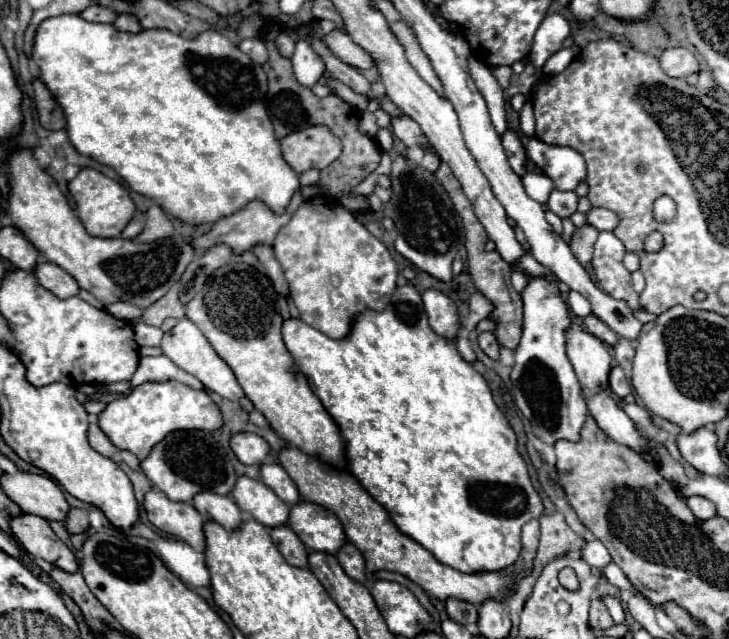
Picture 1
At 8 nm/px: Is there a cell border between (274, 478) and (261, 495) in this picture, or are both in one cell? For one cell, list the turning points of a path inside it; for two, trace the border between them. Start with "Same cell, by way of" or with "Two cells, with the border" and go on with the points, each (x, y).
Two cells, with the border (259, 478), (282, 501), (285, 501), (287, 506), (291, 506)

